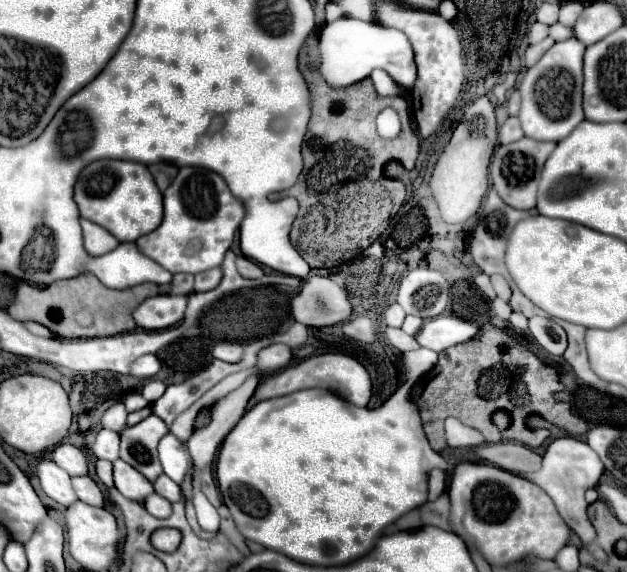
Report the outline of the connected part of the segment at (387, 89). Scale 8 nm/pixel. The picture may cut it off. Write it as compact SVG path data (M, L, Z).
M374 70L370 78L374 82L374 88L376 88L378 96L382 96L382 98L404 96L406 94L406 88L404 86L398 86L398 82L394 82L384 70Z

